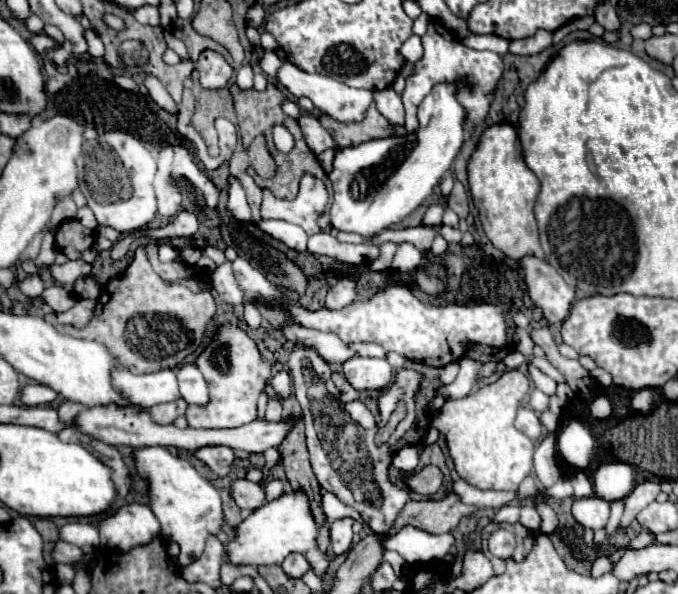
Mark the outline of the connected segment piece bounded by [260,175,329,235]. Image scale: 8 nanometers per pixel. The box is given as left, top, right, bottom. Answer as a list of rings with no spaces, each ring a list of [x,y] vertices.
[[[304,175],[298,197],[292,201],[278,199],[268,189],[264,189],[260,213],[262,219],[282,219],[300,225],[308,235],[314,235],[320,231],[316,219],[324,211],[328,200],[329,195],[324,183],[312,175]]]

